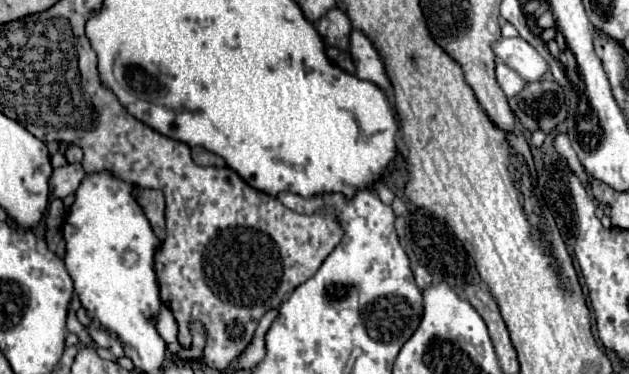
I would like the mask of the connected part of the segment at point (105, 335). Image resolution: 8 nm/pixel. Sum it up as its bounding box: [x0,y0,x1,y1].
[89,328,123,356]

